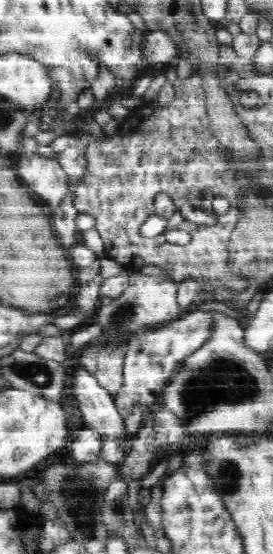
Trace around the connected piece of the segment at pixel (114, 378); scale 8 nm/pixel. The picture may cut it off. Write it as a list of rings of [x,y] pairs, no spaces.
[[[120,343],[120,346],[115,347],[90,344],[74,355],[79,366],[93,374],[99,385],[103,386],[115,399],[124,382],[123,364],[126,350],[128,350],[127,343]]]

